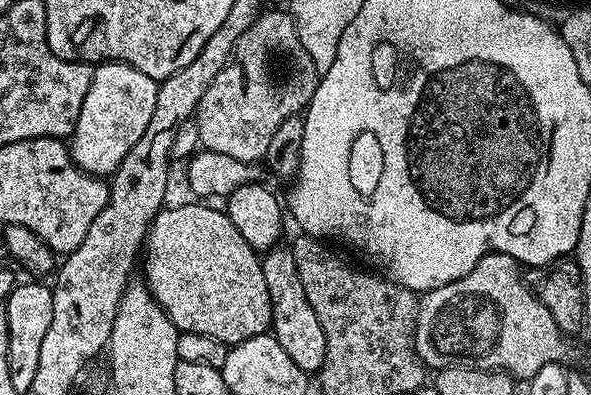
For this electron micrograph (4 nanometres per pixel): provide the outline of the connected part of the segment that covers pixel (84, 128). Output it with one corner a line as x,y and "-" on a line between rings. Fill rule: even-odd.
101,63
91,71
91,84
85,93
85,102
81,104
77,125
69,136
71,160
88,175
110,177
125,161
125,153
137,145
141,133
145,133
149,121
153,118
153,108
157,106
159,83
153,77
133,69
127,63

